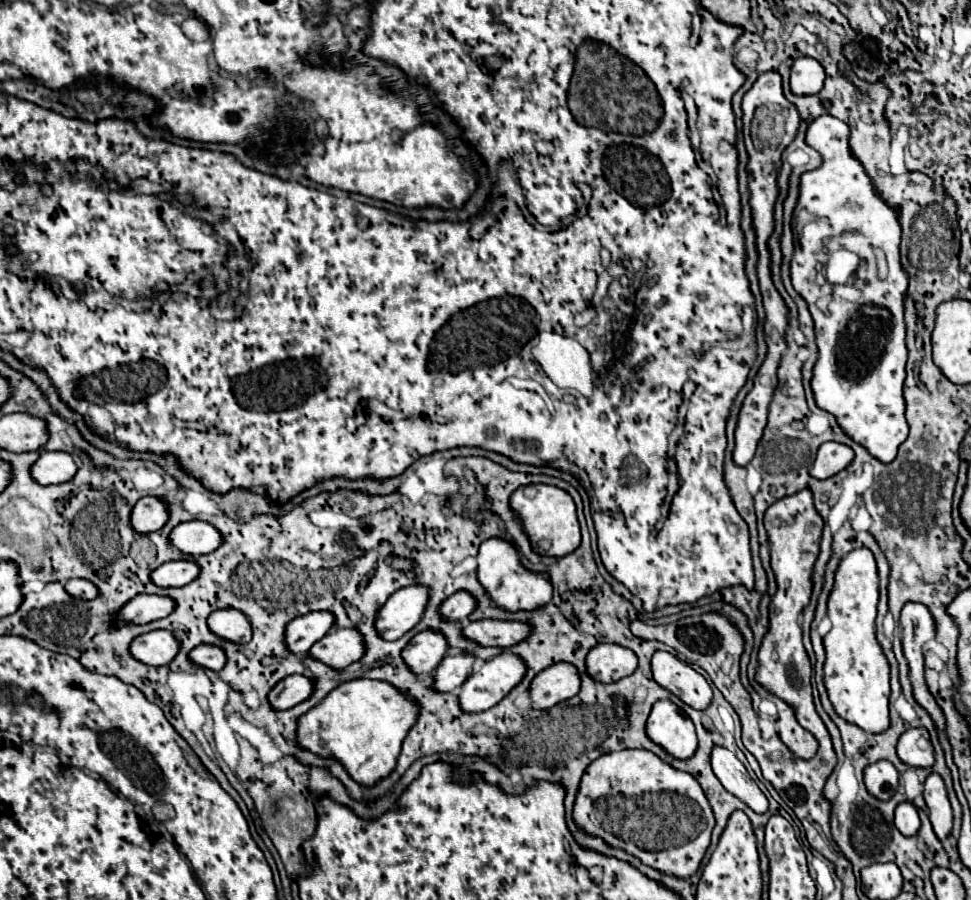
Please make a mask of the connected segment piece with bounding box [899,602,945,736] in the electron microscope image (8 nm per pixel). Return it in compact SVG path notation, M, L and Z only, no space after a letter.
M909 602L901 610L899 624L901 624L901 630L903 630L903 634L901 634L903 656L905 656L905 660L909 664L909 680L911 680L911 686L913 686L913 698L931 716L937 732L943 736L945 718L943 718L943 712L937 706L935 698L927 690L925 676L923 676L923 652L921 652L921 646L935 638L933 616L923 604Z

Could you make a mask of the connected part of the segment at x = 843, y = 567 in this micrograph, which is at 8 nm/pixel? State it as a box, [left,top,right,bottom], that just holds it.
[823,548,889,734]

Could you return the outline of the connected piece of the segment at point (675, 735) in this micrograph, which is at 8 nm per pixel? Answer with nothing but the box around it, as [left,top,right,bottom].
[645,702,697,760]

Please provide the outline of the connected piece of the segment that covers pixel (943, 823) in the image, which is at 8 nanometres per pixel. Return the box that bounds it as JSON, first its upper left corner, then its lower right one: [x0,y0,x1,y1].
[923,774,953,840]

